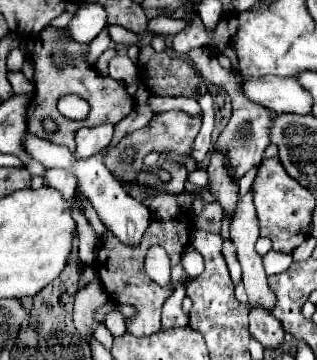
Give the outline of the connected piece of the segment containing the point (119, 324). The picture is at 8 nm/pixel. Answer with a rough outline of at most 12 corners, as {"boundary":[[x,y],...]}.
{"boundary":[[119,312],[107,316],[105,326],[113,338],[125,334],[125,318]]}

